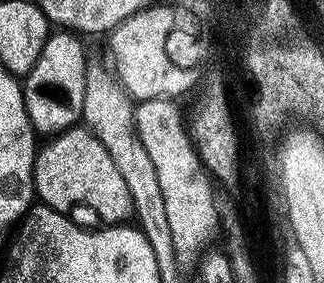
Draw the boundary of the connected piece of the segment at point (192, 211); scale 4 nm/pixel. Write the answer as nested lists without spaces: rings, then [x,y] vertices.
[[[167,97],[141,101],[135,106],[136,130],[138,139],[142,139],[142,147],[146,147],[146,155],[154,162],[154,172],[158,174],[158,183],[162,186],[162,199],[166,203],[166,216],[170,222],[170,235],[174,235],[174,251],[181,266],[195,266],[198,258],[205,252],[212,240],[217,240],[220,228],[219,213],[216,210],[217,190],[214,188],[213,178],[200,162],[199,155],[189,137],[185,114],[180,114],[180,109],[175,100]]]

